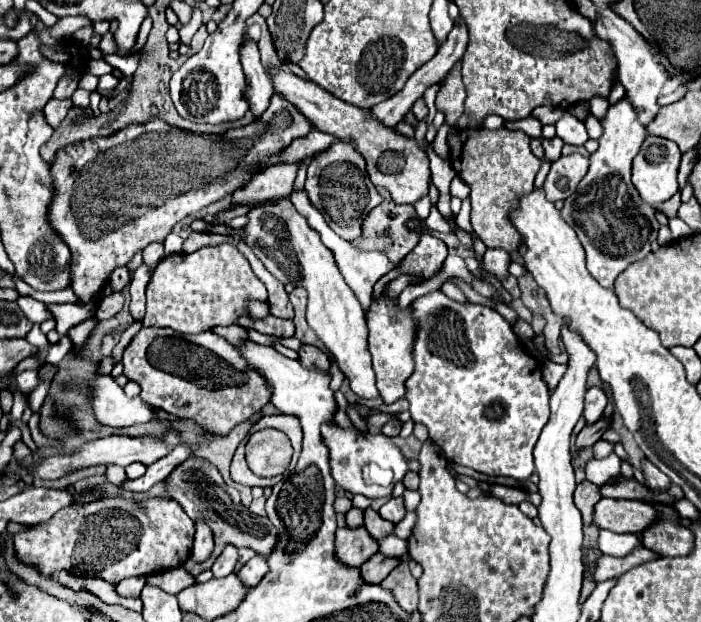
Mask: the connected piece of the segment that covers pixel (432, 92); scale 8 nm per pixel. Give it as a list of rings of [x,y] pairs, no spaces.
[[[442,82],[436,85],[432,85],[424,92],[423,98],[429,109],[429,113],[426,120],[427,126],[432,125],[433,119],[437,113],[437,109],[435,107],[435,99],[436,99],[436,93],[438,92],[438,87],[440,87],[441,85]]]

